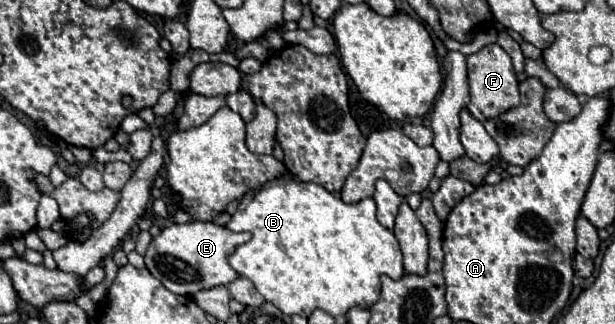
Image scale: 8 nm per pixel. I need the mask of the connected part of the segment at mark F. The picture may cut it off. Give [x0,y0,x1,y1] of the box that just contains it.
[467,43,519,123]

